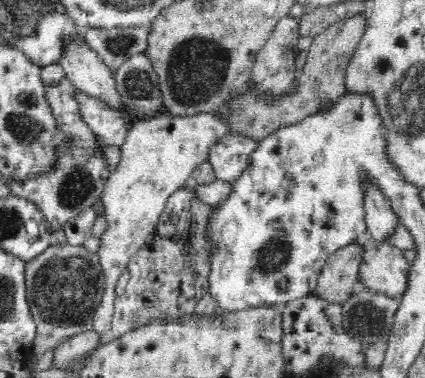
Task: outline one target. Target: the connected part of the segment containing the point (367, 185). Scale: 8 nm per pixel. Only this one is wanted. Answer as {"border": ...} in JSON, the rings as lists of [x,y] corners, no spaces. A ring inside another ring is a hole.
{"border":[[[362,170],[362,190],[367,231],[374,239],[384,242],[399,222],[397,214],[388,195],[375,182],[375,178],[370,177],[364,170]]]}

